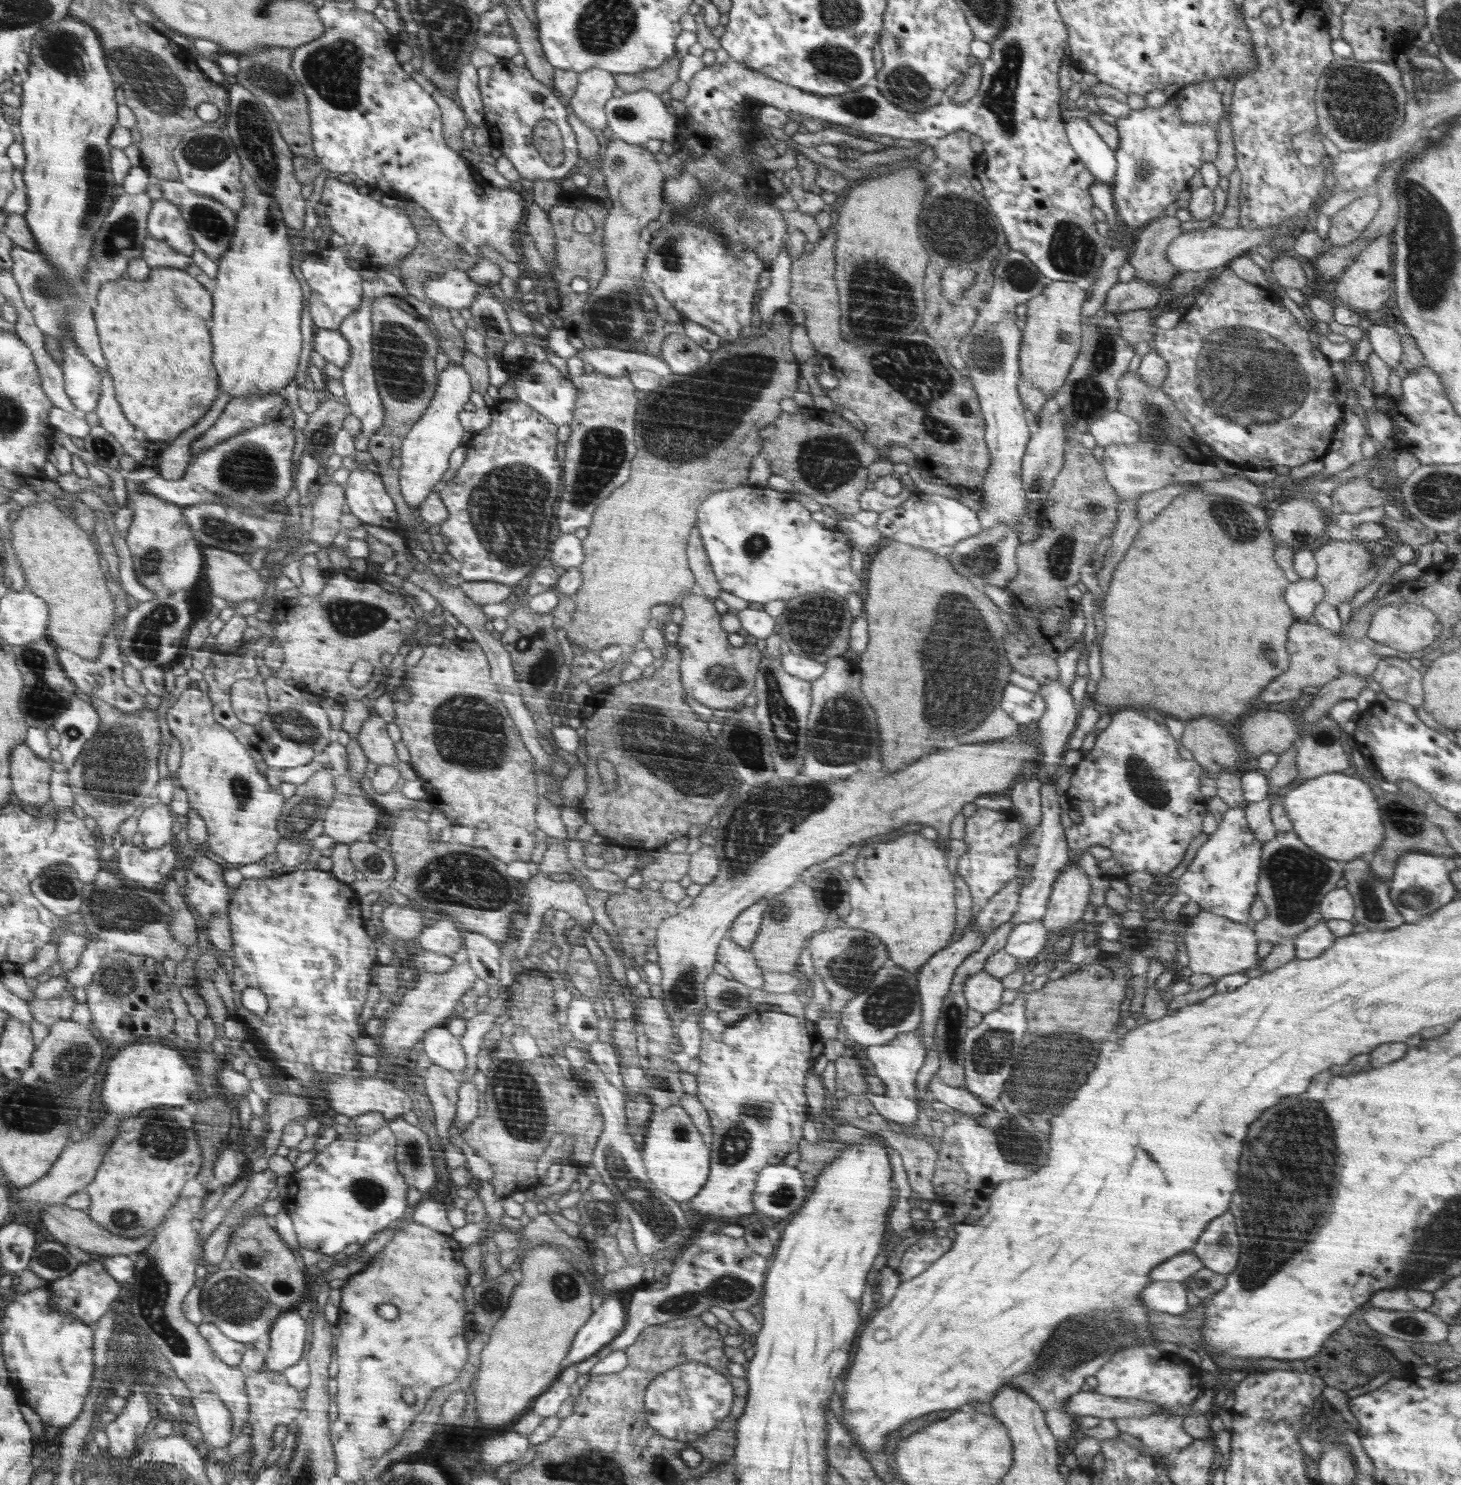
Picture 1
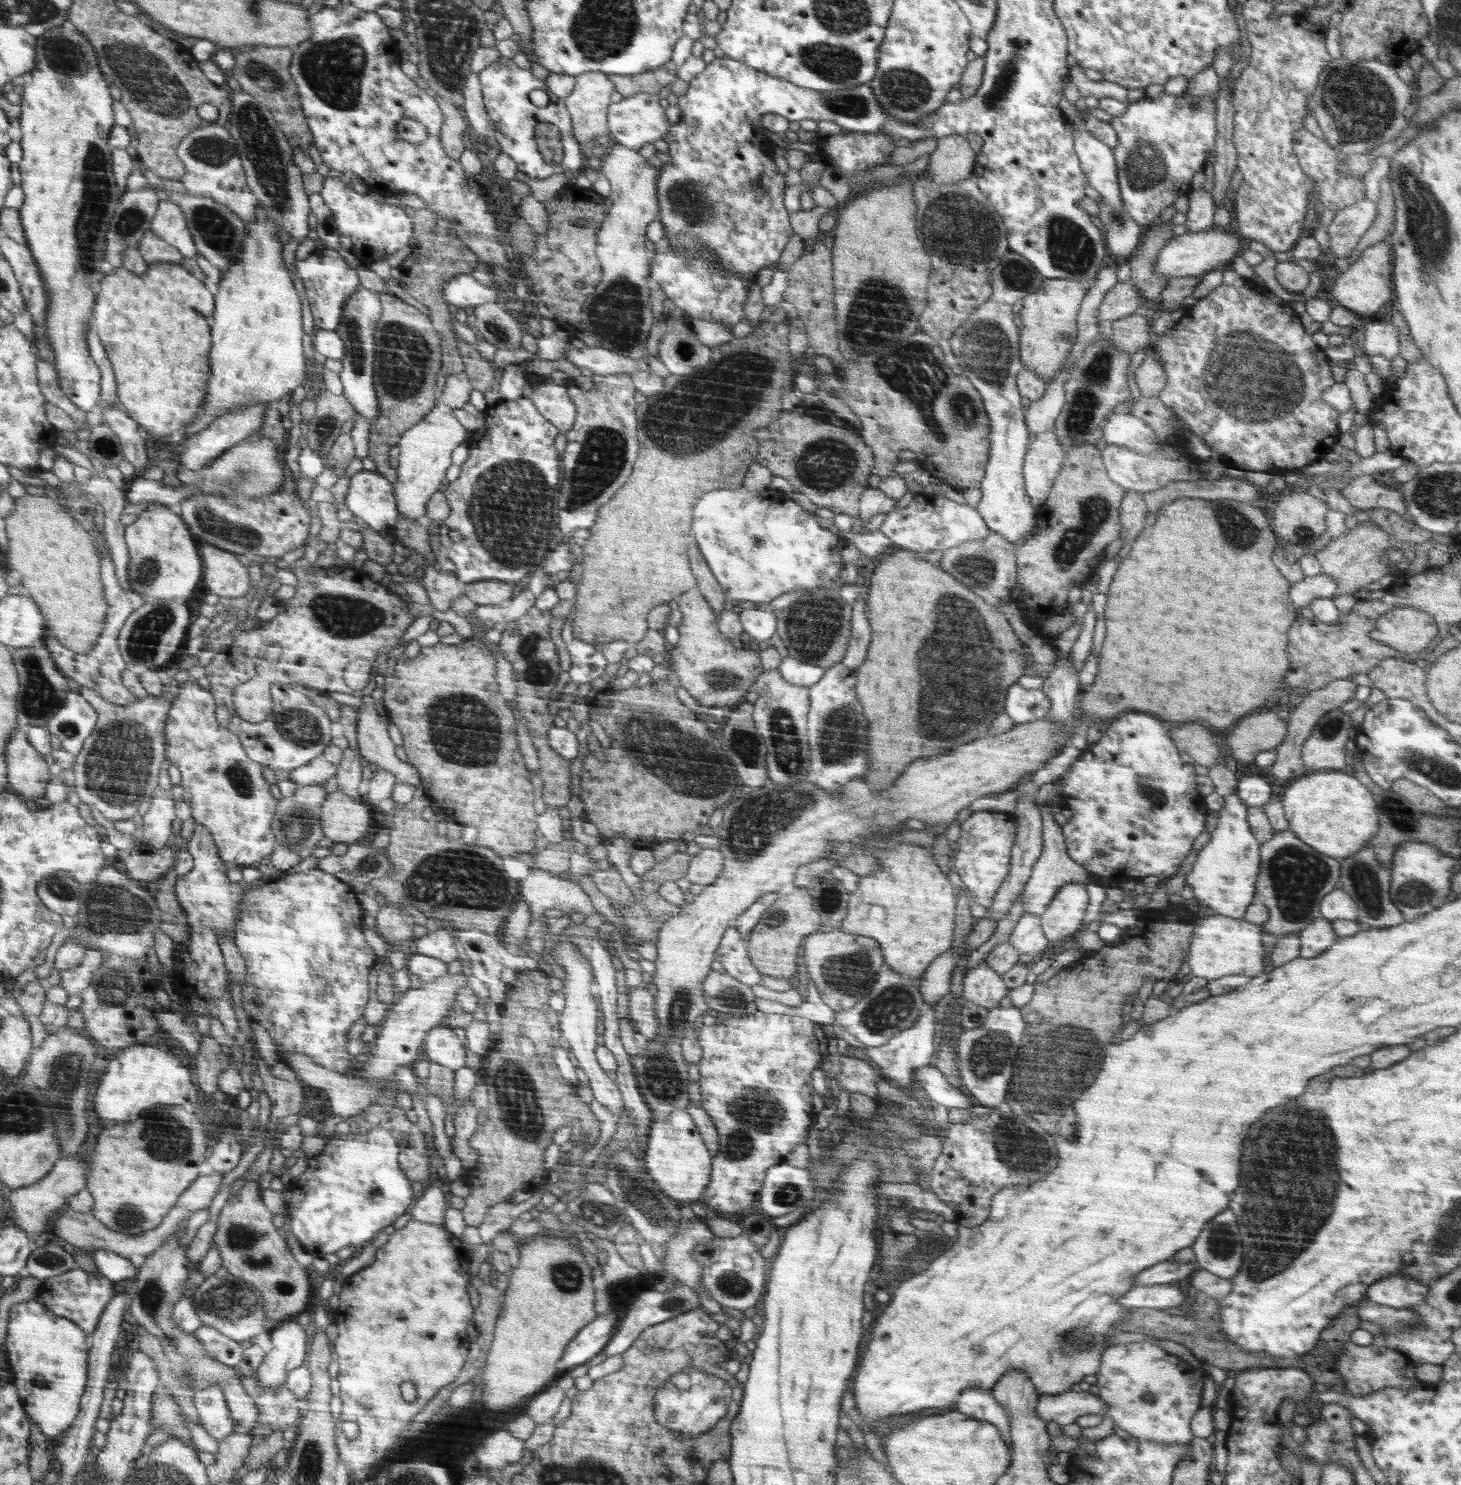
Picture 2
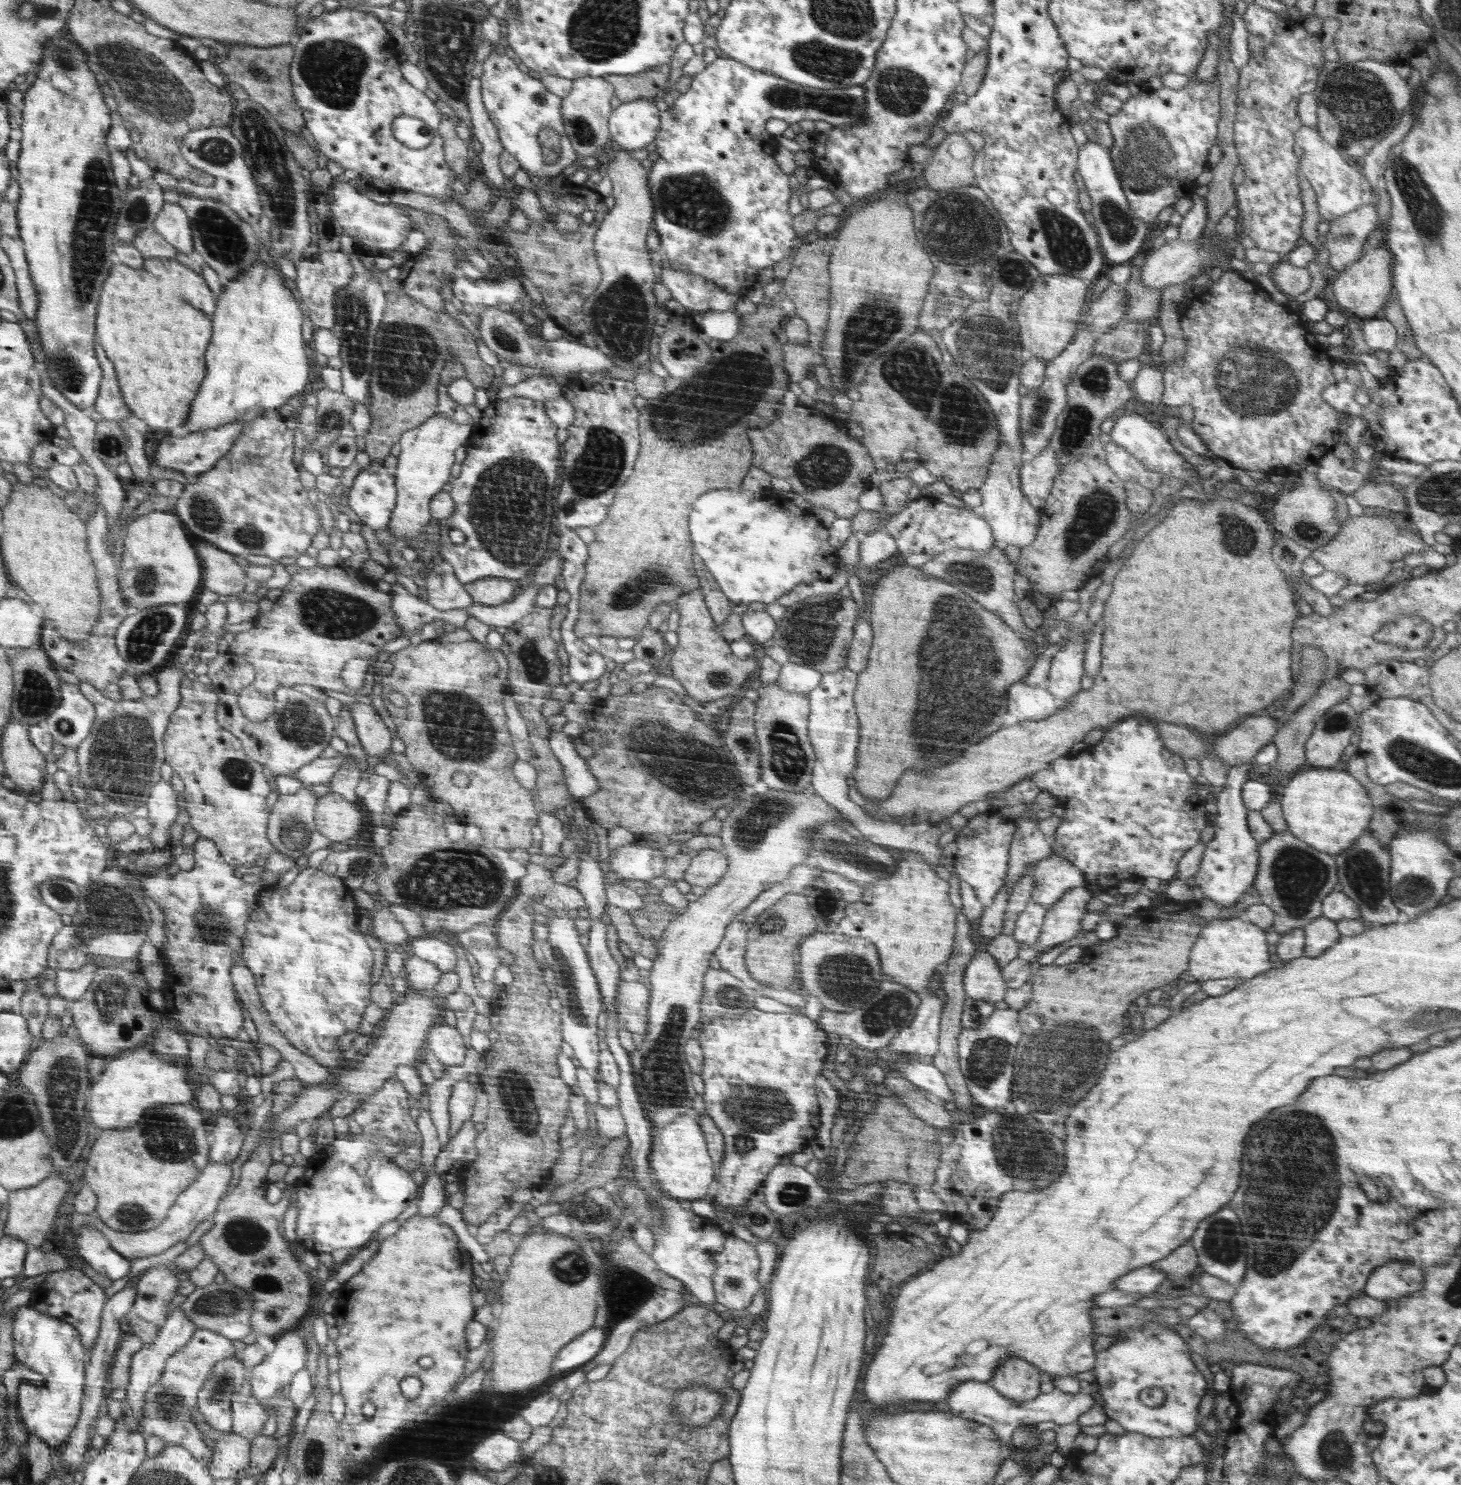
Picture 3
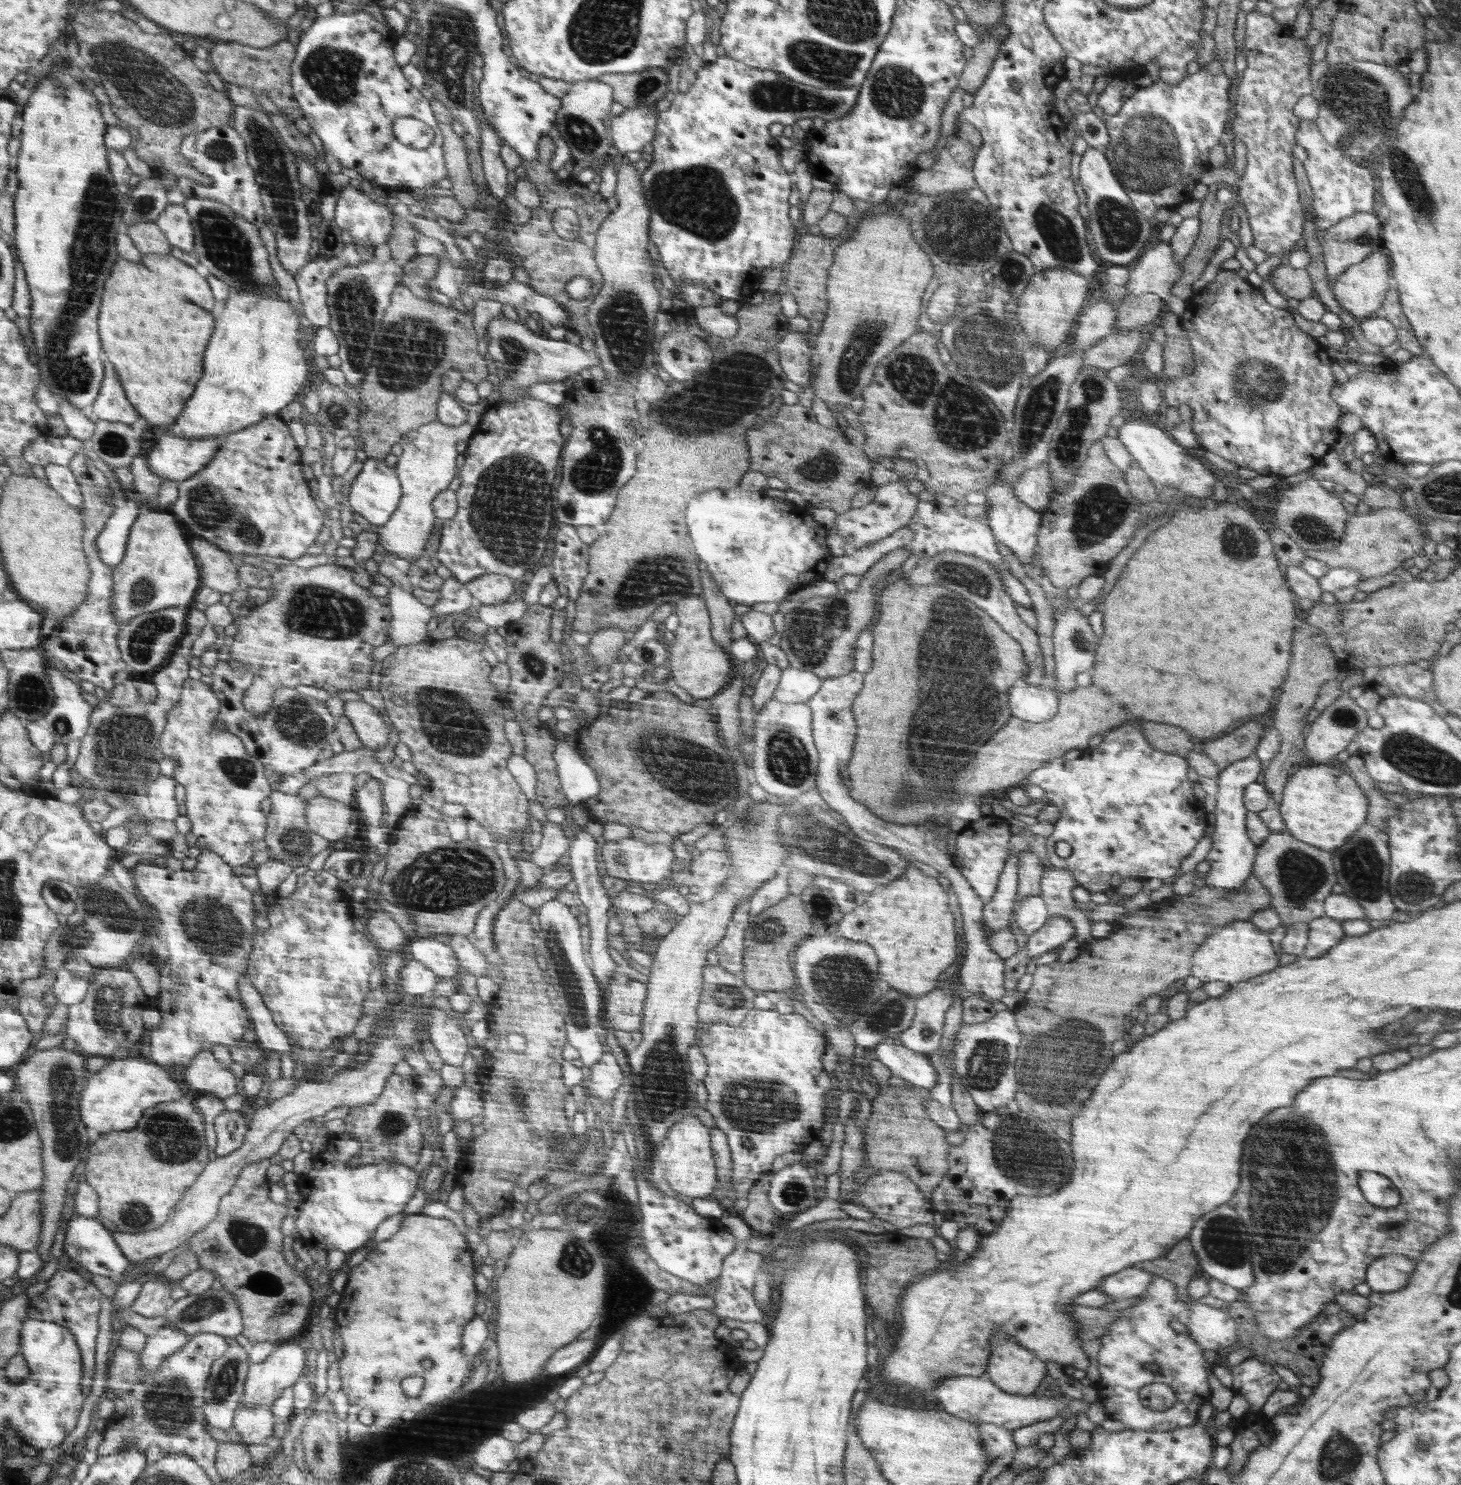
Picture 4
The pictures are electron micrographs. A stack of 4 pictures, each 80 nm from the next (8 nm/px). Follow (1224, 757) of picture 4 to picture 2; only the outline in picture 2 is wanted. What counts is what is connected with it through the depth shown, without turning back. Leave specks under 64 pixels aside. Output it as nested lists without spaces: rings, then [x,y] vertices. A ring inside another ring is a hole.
[[[1264,711],[1239,719],[1237,727],[1226,736],[1230,764],[1235,767],[1237,762],[1237,768],[1245,768],[1254,762],[1259,752],[1276,750],[1286,731],[1287,722],[1280,719],[1276,711]]]

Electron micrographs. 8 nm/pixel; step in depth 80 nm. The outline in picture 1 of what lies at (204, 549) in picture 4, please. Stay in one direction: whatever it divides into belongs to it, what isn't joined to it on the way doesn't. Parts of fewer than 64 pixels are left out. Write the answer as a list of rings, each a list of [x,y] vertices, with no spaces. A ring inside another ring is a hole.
[[[206,548],[206,578],[217,597],[240,603],[255,601],[264,596],[269,587],[258,571],[252,569],[249,562],[240,555]]]

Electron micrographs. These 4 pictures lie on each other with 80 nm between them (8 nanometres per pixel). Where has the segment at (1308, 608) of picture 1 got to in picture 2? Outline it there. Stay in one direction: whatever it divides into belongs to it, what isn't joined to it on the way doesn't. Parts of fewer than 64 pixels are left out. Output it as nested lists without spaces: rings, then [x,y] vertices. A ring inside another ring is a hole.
[[[1321,573],[1313,577],[1305,577],[1304,580],[1290,586],[1288,598],[1298,612],[1302,608],[1308,608],[1310,602],[1316,598],[1334,597],[1337,590],[1336,582],[1330,578],[1331,576]]]

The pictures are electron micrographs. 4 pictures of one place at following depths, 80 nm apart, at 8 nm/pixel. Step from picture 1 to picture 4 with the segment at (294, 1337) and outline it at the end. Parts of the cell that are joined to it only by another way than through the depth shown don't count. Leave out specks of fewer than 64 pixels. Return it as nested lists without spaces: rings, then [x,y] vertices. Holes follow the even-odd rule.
[[[287,1340],[276,1345],[272,1354],[265,1358],[262,1362],[254,1363],[249,1366],[247,1370],[247,1379],[243,1386],[243,1395],[241,1396],[241,1404],[246,1408],[258,1408],[259,1406],[272,1406],[284,1388],[293,1386],[299,1378],[300,1374],[304,1372],[304,1364],[306,1362],[306,1354],[304,1350],[298,1346],[296,1340]]]

